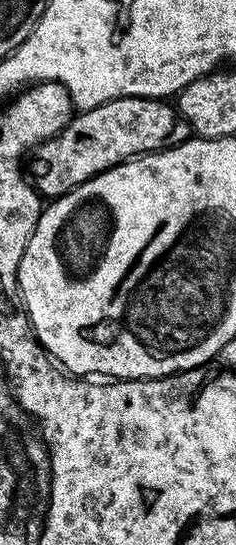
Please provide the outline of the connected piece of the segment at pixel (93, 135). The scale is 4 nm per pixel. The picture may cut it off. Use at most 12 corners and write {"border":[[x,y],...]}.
{"border":[[109,99],[28,156],[53,201],[118,163],[187,143],[173,102]]}

